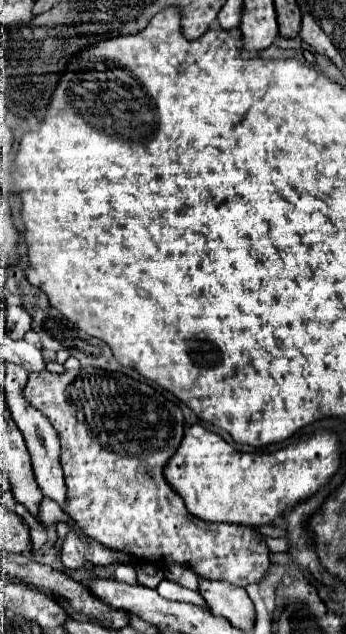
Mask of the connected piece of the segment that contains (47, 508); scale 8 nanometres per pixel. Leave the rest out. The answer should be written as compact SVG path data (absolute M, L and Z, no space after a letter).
M44 497L44 499L40 501L38 517L40 517L40 523L42 523L44 529L56 529L56 525L64 521L64 513L62 513L62 509L58 507L58 503L54 503L54 501L48 499L48 497Z

